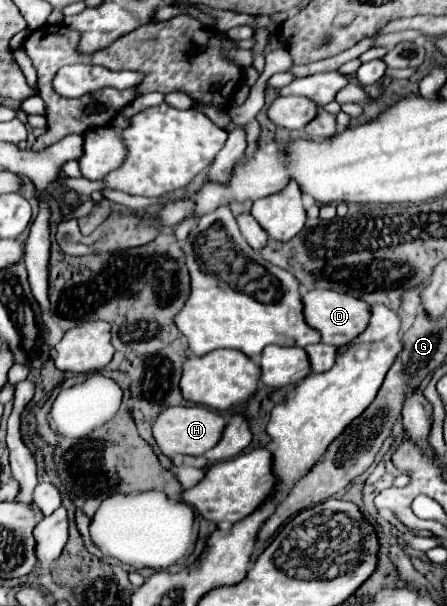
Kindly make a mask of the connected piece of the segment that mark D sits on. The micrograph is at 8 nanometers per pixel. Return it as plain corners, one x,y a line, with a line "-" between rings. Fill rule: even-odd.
309,291
307,295
303,295
303,313
307,323
317,329
323,337
323,343
329,345
347,345
351,343
351,339
355,339
357,335
361,335
369,323
369,303
363,303
361,299
355,299
351,295
345,293
337,293
337,291

